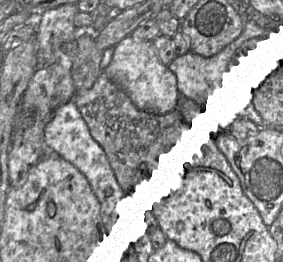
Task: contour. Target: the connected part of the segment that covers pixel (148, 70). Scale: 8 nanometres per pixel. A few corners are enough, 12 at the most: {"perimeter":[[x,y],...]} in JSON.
{"perimeter":[[123,39],[104,72],[141,110],[166,115],[181,96],[153,42]]}

